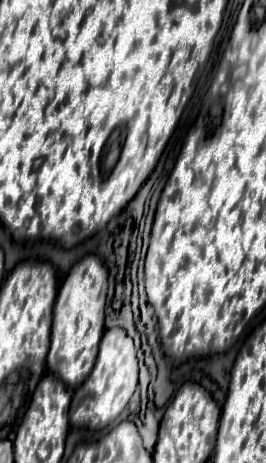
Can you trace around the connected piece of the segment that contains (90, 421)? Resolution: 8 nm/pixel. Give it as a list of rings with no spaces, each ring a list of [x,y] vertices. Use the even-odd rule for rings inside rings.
[[[121,327],[105,329],[91,375],[73,391],[71,409],[69,409],[71,425],[77,425],[77,427],[85,425],[89,429],[105,429],[125,409],[135,387],[137,387],[137,357],[135,357],[133,339]]]

